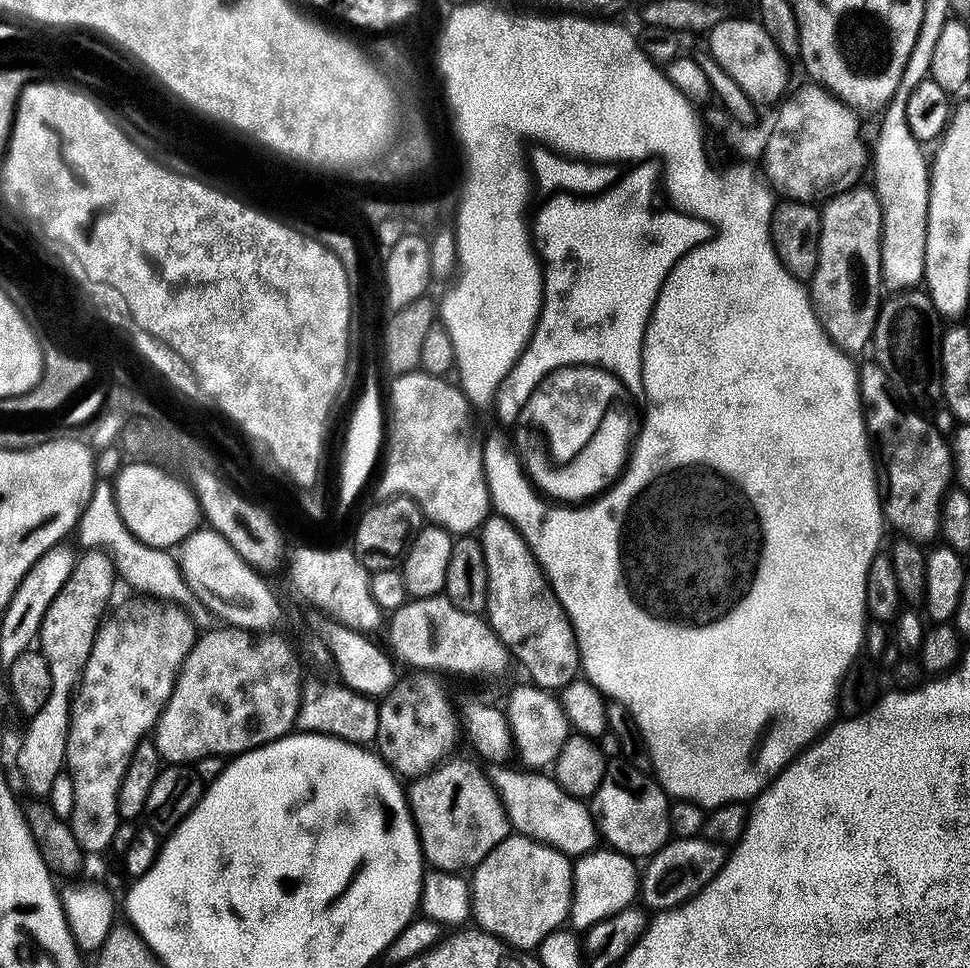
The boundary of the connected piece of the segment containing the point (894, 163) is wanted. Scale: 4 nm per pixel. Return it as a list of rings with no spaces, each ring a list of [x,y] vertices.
[[[888,124],[880,132],[880,145],[876,152],[880,157],[876,164],[880,168],[900,168],[897,172],[880,172],[876,176],[875,191],[880,197],[880,208],[884,212],[884,239],[880,246],[880,267],[885,285],[900,290],[912,290],[915,284],[925,283],[926,242],[928,241],[928,194],[930,191],[930,160],[924,157],[925,145],[914,138],[914,134],[903,124]]]

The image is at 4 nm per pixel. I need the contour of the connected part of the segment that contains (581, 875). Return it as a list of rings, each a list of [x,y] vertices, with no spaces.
[[[597,850],[579,857],[574,864],[572,914],[570,924],[577,933],[587,933],[596,924],[611,921],[621,912],[629,911],[642,892],[642,876],[636,872],[637,861],[615,850]]]

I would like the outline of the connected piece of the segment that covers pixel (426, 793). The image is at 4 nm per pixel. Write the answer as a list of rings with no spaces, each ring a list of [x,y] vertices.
[[[456,760],[453,764],[444,762],[427,776],[421,776],[410,788],[410,807],[412,819],[416,822],[416,833],[420,835],[420,851],[424,859],[437,872],[467,873],[480,867],[482,861],[491,854],[503,840],[510,835],[508,811],[496,793],[496,787],[488,779],[485,769],[479,763]]]

